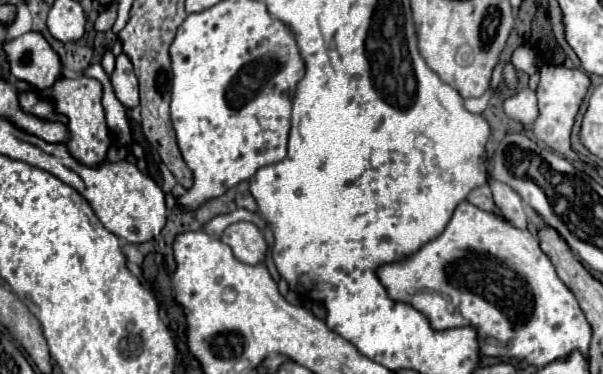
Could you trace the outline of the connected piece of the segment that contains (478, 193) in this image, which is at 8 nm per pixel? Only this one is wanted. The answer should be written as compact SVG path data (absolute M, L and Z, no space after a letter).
M482 185L482 187L476 187L474 191L470 191L468 201L470 201L472 205L476 205L476 207L480 207L480 209L488 211L488 213L494 213L494 215L502 217L500 209L498 209L498 207L496 207L496 203L492 201L492 191L490 191L490 187L488 187L488 185Z

